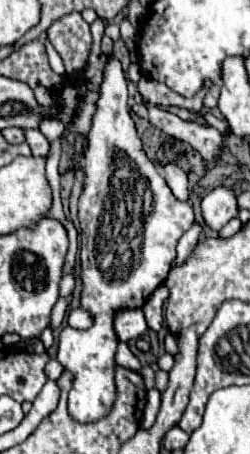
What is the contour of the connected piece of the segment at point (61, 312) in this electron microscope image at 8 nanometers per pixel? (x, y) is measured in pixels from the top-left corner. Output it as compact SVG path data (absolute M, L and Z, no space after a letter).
M67 297L67 299L59 299L57 303L55 303L55 307L53 307L53 313L51 313L51 329L57 329L59 325L61 325L61 321L65 319L65 313L67 313L67 305L69 305L69 301L71 301L71 297Z

